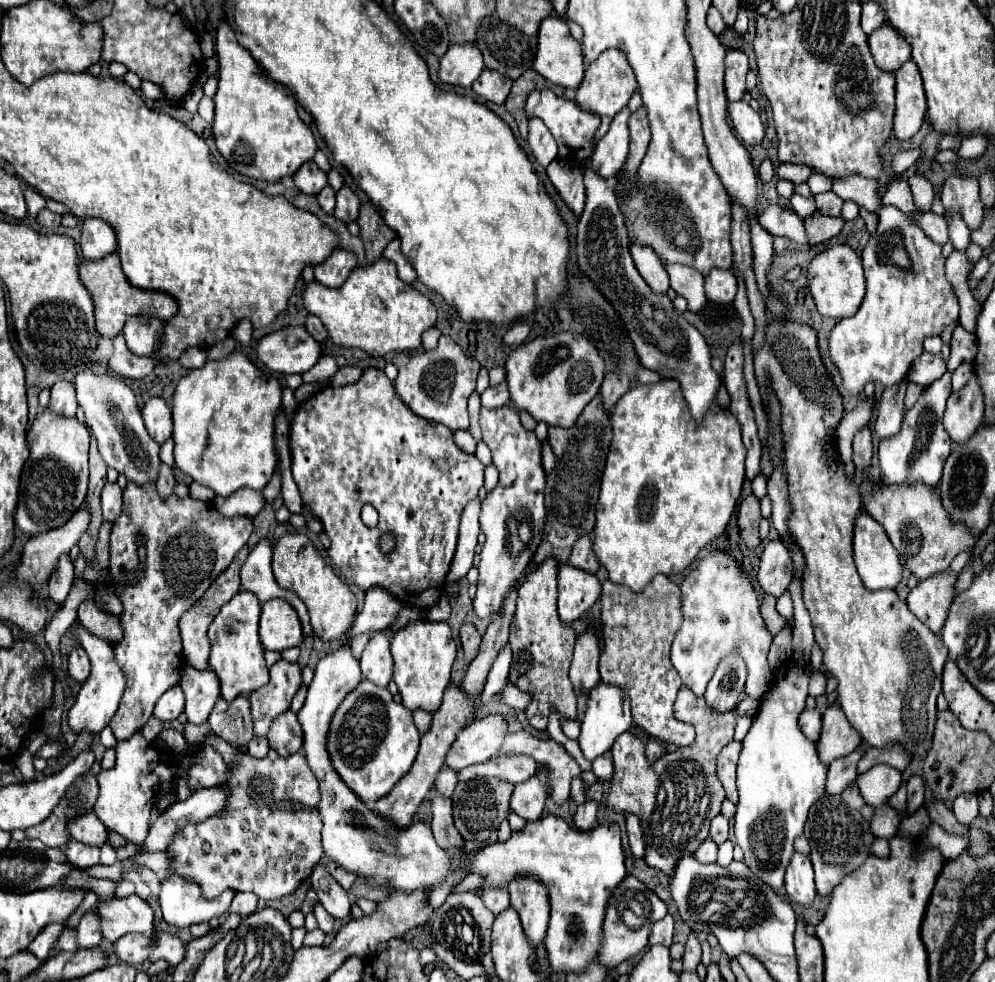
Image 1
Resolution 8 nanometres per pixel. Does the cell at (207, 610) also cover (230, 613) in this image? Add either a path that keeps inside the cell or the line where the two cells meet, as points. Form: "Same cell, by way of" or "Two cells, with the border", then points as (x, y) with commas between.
Two cells, with the border (209, 668), (210, 640), (207, 634), (208, 627), (212, 624), (214, 617), (220, 612), (222, 605), (228, 603), (241, 590)

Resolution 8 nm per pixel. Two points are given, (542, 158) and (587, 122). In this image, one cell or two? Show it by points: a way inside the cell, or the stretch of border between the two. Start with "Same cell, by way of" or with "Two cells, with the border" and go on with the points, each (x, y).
Two cells, with the border (529, 120), (537, 117), (541, 119), (541, 122), (544, 122), (549, 134), (552, 134), (552, 137), (556, 140), (558, 146), (557, 158)

